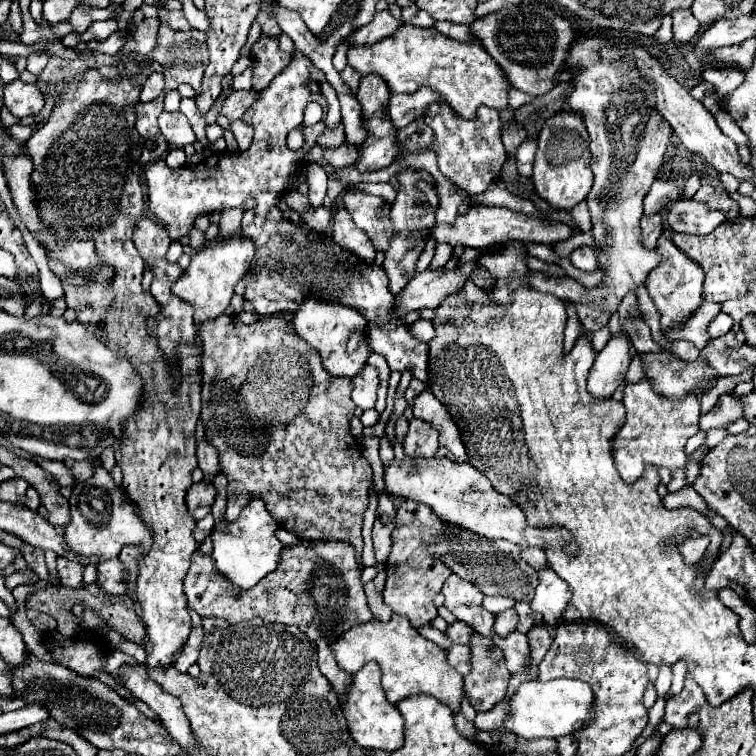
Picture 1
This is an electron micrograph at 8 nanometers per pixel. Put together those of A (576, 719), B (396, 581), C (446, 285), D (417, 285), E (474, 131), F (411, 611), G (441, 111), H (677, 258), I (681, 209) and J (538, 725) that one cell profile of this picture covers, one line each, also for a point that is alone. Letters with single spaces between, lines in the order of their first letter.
A J
B F
C D
E G
H
I

